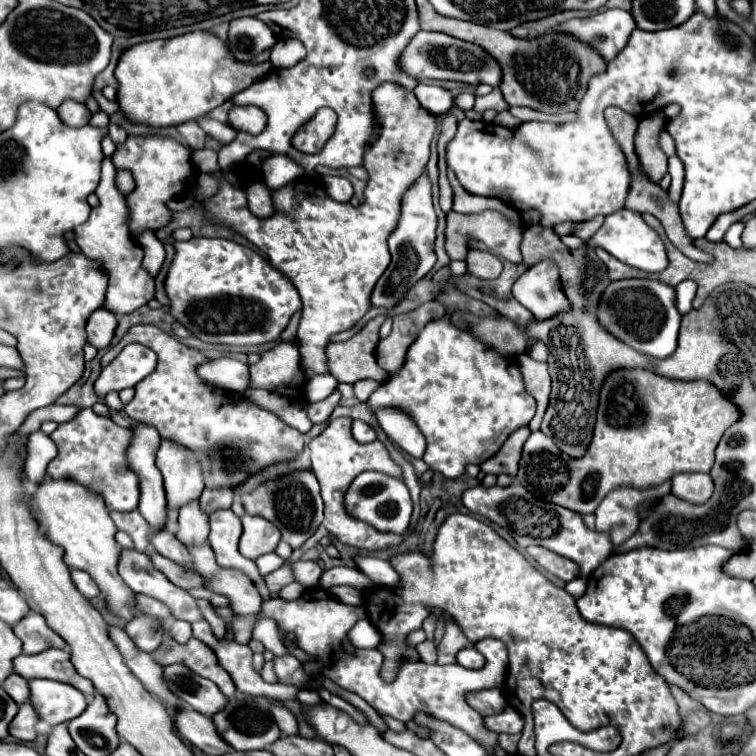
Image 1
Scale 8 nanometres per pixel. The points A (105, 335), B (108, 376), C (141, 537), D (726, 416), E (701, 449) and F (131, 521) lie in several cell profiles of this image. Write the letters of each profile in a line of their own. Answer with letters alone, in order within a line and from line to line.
A
B
C F
D E

